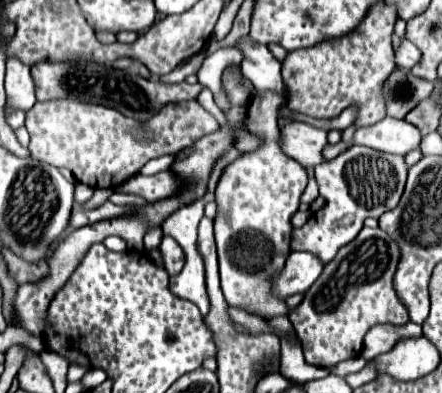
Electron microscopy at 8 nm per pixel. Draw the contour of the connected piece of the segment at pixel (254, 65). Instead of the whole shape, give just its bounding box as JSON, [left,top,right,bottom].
[235,37,285,93]

